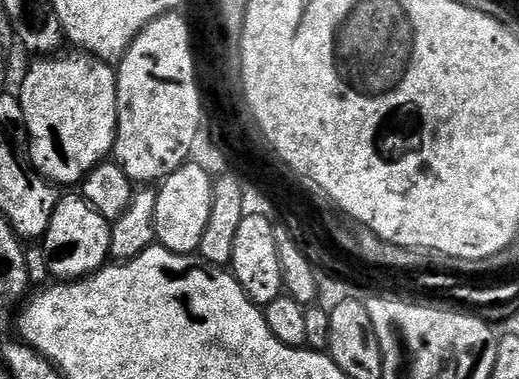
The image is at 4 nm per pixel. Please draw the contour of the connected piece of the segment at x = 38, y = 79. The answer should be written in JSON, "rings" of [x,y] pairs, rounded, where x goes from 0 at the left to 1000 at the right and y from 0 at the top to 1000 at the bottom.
{"rings":[[[116,137],[106,148],[85,148],[64,161],[54,177],[52,195],[37,208],[39,240],[35,240],[35,256],[39,282],[46,298],[46,332],[54,340],[54,425],[62,430],[62,441],[69,454],[100,483],[102,491],[110,496],[146,496],[187,433],[202,425],[216,406],[216,385],[224,377],[224,185],[210,166],[193,161],[177,142],[160,137],[139,137],[146,142],[123,140]]]}

